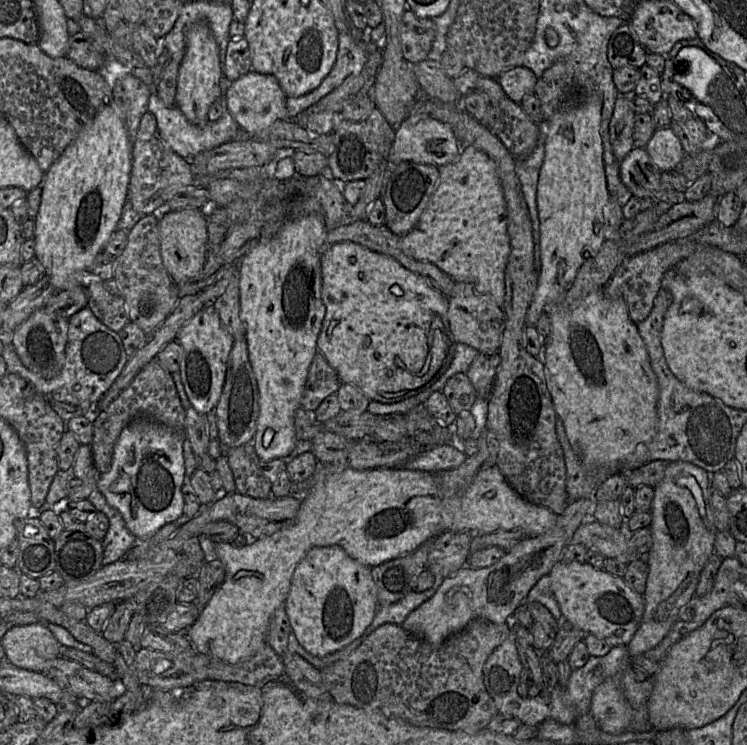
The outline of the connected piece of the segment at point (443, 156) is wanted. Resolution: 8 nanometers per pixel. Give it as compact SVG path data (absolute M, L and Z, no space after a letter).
M410 115L395 128L395 137L387 156L388 179L395 168L402 161L430 164L441 167L455 161L461 151L461 146L452 128L430 116Z

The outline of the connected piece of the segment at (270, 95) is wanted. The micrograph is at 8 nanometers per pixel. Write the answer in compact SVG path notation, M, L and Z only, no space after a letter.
M252 70L232 81L226 91L226 103L230 116L238 127L247 133L261 131L276 120L290 120L287 115L286 98L273 75Z

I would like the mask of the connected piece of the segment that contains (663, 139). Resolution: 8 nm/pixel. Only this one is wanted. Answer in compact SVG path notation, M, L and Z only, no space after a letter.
M670 126L656 129L645 150L661 172L678 169L685 158L681 142Z

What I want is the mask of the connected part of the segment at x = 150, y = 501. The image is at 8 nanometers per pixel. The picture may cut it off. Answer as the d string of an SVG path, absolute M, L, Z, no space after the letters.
M138 418L123 428L114 445L109 471L99 474L97 491L121 513L128 530L139 540L150 538L184 514L181 493L186 477L182 448L184 440L182 434L164 425Z

